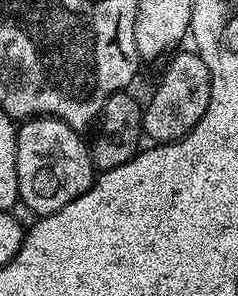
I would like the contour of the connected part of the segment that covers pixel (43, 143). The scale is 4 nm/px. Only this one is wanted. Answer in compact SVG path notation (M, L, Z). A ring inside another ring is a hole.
M29 117L16 130L16 166L18 167L18 191L20 201L28 209L33 209L36 215L56 213L66 203L78 199L90 188L94 180L92 154L87 140L83 141L81 134L72 129L62 119L53 117Z

